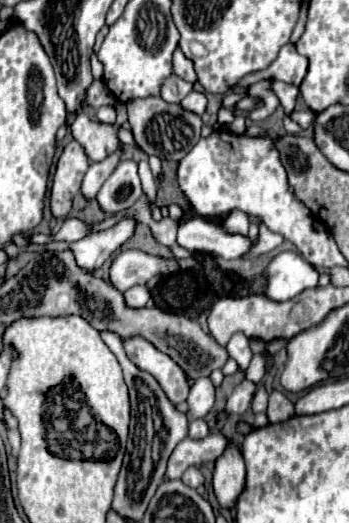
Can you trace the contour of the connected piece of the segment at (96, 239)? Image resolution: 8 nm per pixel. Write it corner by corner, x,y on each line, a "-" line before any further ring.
123,219
115,227
97,231
97,233
89,233
85,235
85,239
79,239
75,243
52,241
45,247
48,251
71,249
77,265
85,269
87,273
93,273
95,269
103,265
103,261
107,261
133,235
133,229
135,229
135,221

